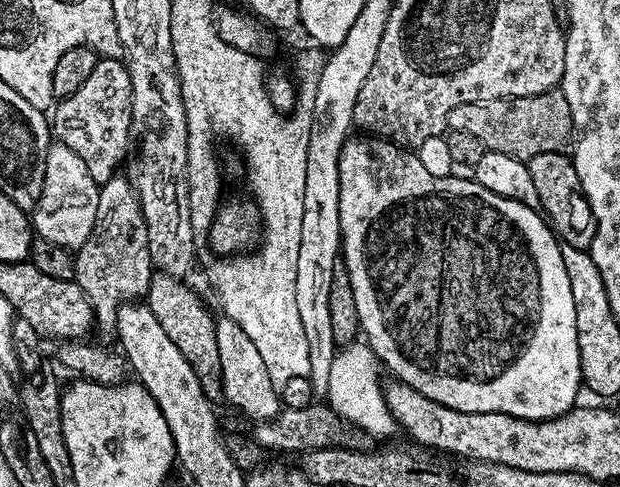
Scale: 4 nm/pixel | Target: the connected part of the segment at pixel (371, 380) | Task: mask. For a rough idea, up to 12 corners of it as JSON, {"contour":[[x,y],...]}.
{"contour":[[366,342],[336,350],[326,398],[352,428],[387,435],[381,364]]}

